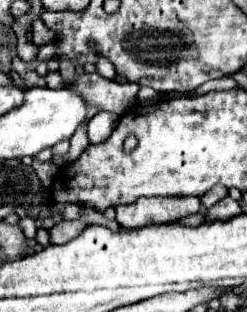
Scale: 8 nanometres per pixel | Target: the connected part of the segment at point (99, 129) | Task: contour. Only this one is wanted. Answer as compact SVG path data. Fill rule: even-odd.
M105 111L97 113L89 121L89 141L95 145L105 141L113 133L113 129L117 127L117 121L119 121L119 117L115 113L105 113Z

